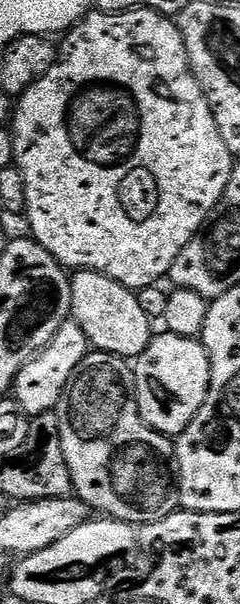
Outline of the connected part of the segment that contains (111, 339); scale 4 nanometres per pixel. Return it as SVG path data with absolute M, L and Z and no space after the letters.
M91 269L76 272L71 277L71 317L85 331L88 346L124 359L140 357L153 336L152 318L141 311L138 296L104 273L95 273Z

